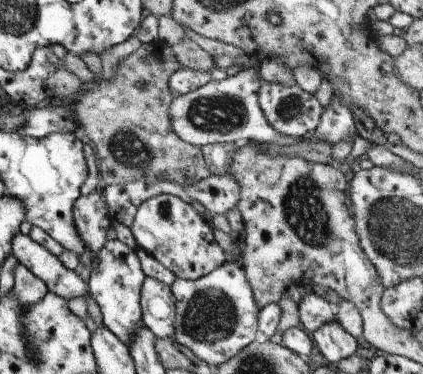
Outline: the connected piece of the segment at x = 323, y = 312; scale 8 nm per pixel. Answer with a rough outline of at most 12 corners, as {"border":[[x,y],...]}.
{"border":[[312,291],[299,303],[309,333],[336,321],[335,306]]}

